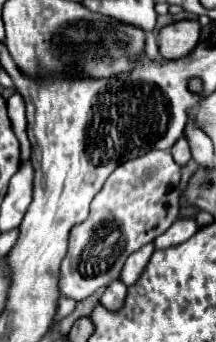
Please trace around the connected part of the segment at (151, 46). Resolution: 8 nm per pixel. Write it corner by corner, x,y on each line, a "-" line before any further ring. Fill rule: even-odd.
152,31
146,33
146,55
152,59
152,61
162,61
164,57
160,55
158,51
158,43
156,43
156,35

